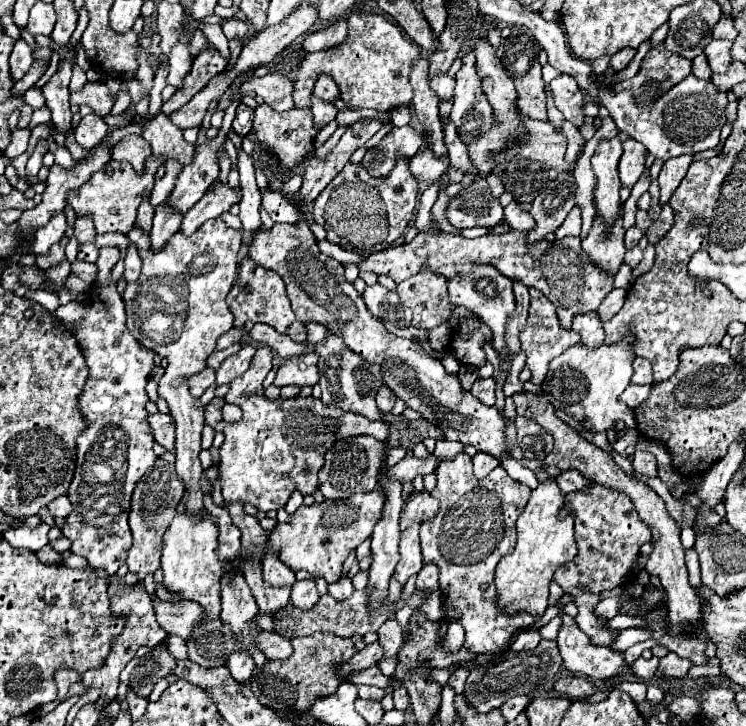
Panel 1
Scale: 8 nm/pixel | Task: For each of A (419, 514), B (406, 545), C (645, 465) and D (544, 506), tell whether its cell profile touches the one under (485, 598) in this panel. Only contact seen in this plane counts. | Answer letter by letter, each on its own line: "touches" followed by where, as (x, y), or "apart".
A: touches (438, 508)
B: touches (420, 544)
C: apart
D: touches (497, 565)

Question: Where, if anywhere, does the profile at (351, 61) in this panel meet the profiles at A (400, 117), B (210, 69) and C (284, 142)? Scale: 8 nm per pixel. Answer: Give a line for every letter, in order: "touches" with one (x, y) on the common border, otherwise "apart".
A: touches (398, 106)
B: apart
C: touches (302, 107)

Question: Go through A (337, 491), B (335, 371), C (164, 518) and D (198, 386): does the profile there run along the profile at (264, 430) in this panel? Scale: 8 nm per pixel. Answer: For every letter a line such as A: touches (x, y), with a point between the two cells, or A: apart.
A: touches (337, 441)
B: touches (359, 414)
C: apart
D: apart

